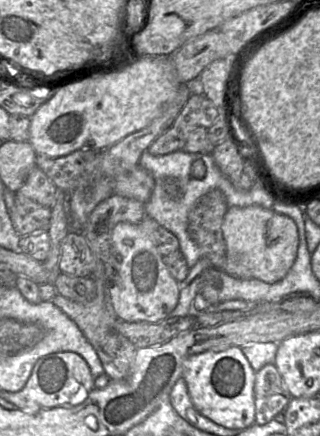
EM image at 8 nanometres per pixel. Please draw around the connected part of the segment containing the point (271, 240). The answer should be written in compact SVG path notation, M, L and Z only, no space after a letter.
M258 205L228 207L222 223L226 244L227 274L240 278L256 278L266 283L282 280L293 266L299 245L298 229L290 217Z

